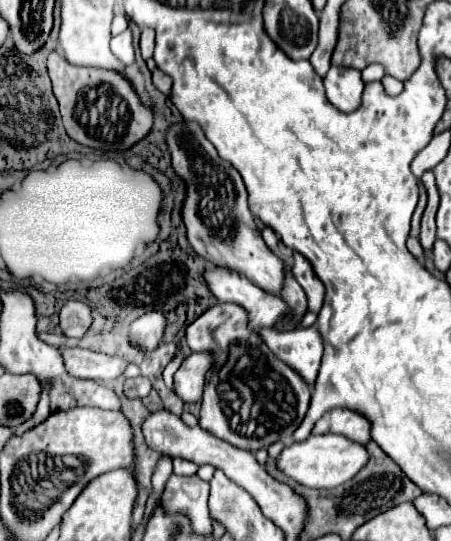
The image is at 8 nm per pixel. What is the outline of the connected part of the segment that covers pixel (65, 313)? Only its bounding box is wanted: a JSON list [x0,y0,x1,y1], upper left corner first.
[59,301,91,337]

